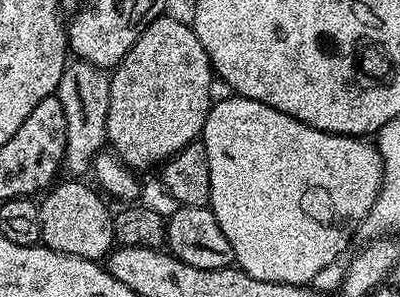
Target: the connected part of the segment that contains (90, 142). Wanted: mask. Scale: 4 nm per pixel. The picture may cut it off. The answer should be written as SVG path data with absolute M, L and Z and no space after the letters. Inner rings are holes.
M75 59L68 62L67 68L61 73L58 97L61 101L61 109L65 109L65 153L63 154L63 166L69 171L70 176L81 177L94 165L95 158L108 146L107 142L107 118L109 117L109 85L111 80L108 72L101 67L94 67L84 59Z

